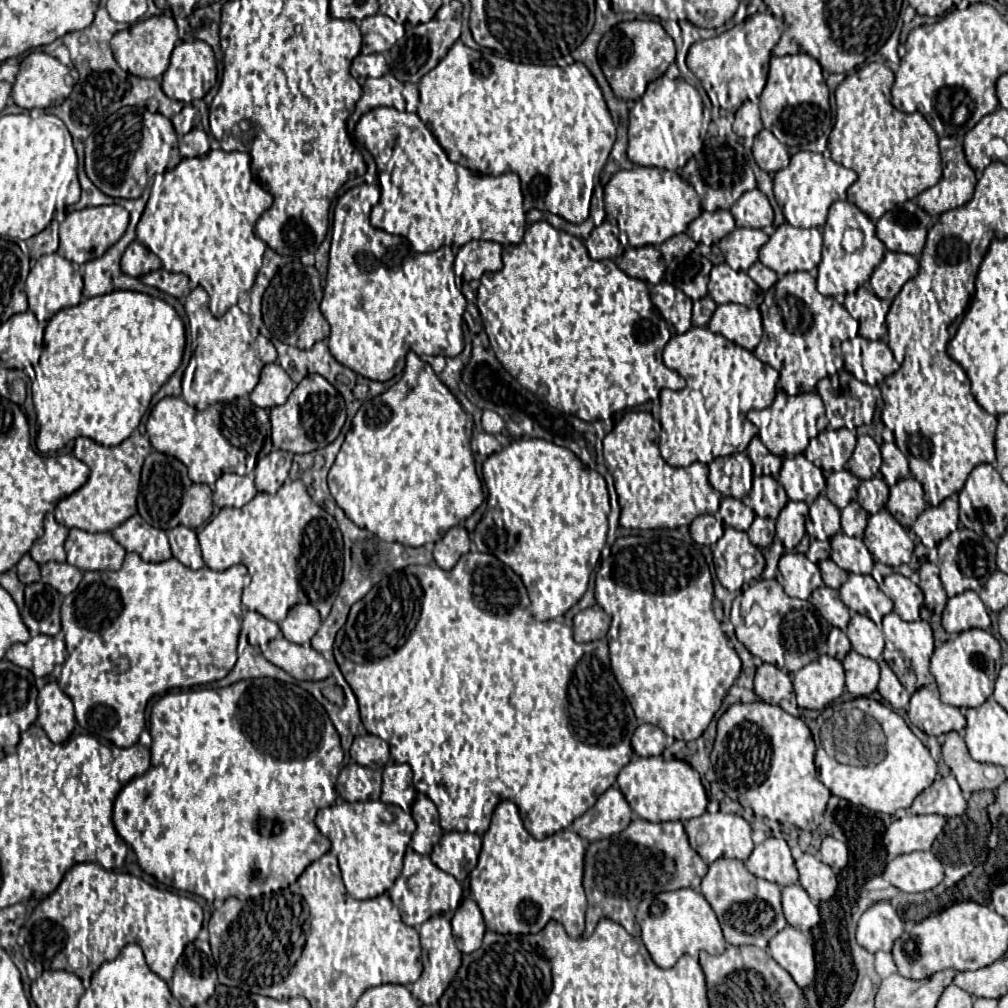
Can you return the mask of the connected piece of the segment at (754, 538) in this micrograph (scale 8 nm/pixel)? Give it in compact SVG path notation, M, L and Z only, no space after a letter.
M756 517L752 527L748 529L748 537L756 547L760 547L760 549L768 547L772 543L772 539L774 539L774 521Z

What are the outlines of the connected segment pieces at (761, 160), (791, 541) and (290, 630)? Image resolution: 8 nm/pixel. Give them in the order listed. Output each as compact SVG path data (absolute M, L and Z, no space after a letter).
M762 129L756 135L752 153L754 153L758 167L762 171L768 171L768 173L776 173L776 171L788 167L788 163L790 163L788 147L782 145L768 129Z
M788 501L788 505L782 509L782 515L778 515L776 537L784 543L788 551L792 551L806 535L804 529L806 517L808 517L808 505L796 501Z
M294 605L288 611L288 617L280 623L284 637L298 645L310 643L318 627L320 627L320 615L318 609L312 605Z

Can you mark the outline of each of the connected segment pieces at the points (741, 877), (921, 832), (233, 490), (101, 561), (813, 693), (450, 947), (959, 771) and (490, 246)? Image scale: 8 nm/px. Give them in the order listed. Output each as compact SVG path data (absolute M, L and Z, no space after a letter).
M716 859L702 879L702 895L714 909L730 945L756 945L766 949L768 941L788 925L780 905L782 889L776 883L754 877L738 859Z
M904 815L884 833L884 845L892 857L912 851L930 851L946 819L940 815Z
M226 473L214 484L213 503L218 507L244 507L256 495L254 477Z
M70 529L64 547L68 563L82 571L116 571L126 555L126 549L110 533L86 533L82 529Z
M820 655L802 671L794 673L794 691L798 707L826 709L834 699L844 693L844 667L830 655Z
M436 915L436 917L428 919L420 927L419 937L423 971L420 979L412 985L412 995L416 999L420 999L424 1005L436 1005L438 999L442 997L442 993L446 991L446 987L450 985L450 981L454 979L458 967L460 967L460 951L456 949L456 943L452 937L450 919L446 919L444 915Z
M952 731L946 735L946 741L942 745L942 759L944 763L950 767L950 771L954 773L956 781L962 787L964 797L968 799L974 791L982 791L982 789L996 789L1000 783L1006 781L1004 769L994 765L994 779L988 779L984 769L986 765L974 761L966 749L964 739Z
M470 241L460 247L454 260L454 273L465 282L480 279L488 271L502 269L502 245L494 241Z

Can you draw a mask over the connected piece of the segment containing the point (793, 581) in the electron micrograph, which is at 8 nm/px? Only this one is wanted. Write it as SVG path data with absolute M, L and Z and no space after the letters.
M786 553L780 559L778 571L782 575L782 587L790 597L810 599L812 591L824 585L818 565L802 553Z

